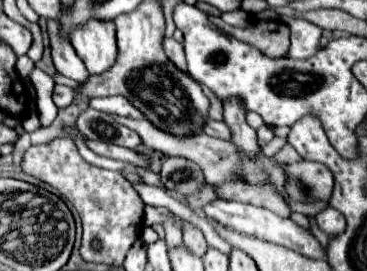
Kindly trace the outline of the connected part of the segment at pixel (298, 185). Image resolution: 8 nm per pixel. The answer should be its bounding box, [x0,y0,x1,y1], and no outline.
[286,161,332,201]

